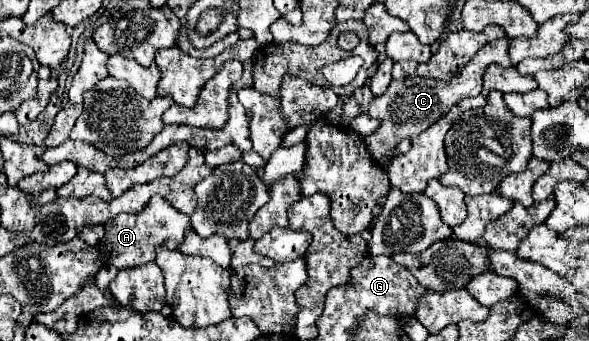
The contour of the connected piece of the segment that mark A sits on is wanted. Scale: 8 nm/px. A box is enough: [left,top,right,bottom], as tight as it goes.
[98,195,190,269]

